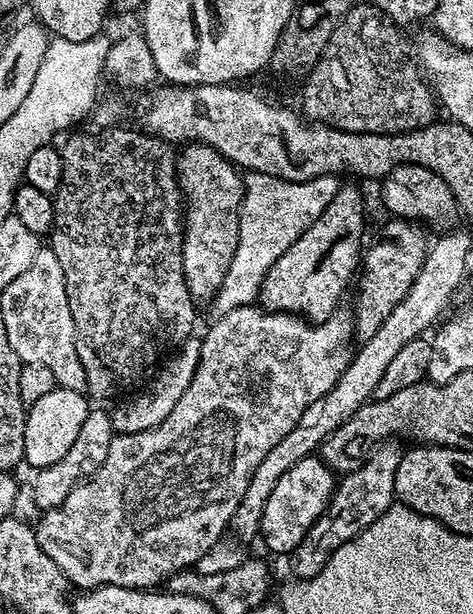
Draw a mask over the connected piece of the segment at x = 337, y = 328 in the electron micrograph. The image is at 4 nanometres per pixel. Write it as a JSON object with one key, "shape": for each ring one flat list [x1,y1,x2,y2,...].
{"shape":[[255,304,239,305,230,312,217,316,217,321,208,329,208,334,203,334,200,342,200,358,190,379,190,385,186,391,182,391,182,399,174,403,174,411,166,415,166,419,152,429,147,429,141,433,116,433,106,451,106,459,91,477,75,485,66,495,61,505,53,509,43,510,40,522,35,522,34,528,38,547,54,559,54,563,62,570,65,578,77,585,77,590,87,591,97,589,99,585,113,585,123,589,143,589,151,590,159,583,167,582,169,577,186,569,195,566,207,552,214,548,226,533,226,526,231,522,234,511,238,511,238,503,242,503,242,495,246,495,246,486,250,483,250,475,254,475,254,470,258,468,258,463,262,463,262,458,276,446,277,443,292,430,302,419,306,407,314,403,346,371,346,367,352,362,354,352,352,343,354,334,352,331,352,318,347,312,337,311,322,322,309,323,305,318,294,313,273,313]]}

